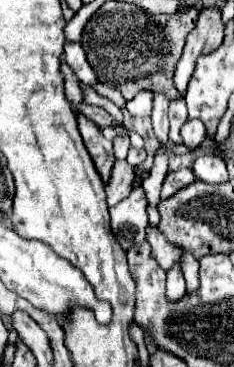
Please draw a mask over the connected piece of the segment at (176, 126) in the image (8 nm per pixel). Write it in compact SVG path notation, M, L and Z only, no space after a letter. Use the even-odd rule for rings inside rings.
M184 99L170 101L170 113L168 115L170 115L170 141L172 143L182 143L182 139L180 139L180 127L188 119L188 111L186 111Z

